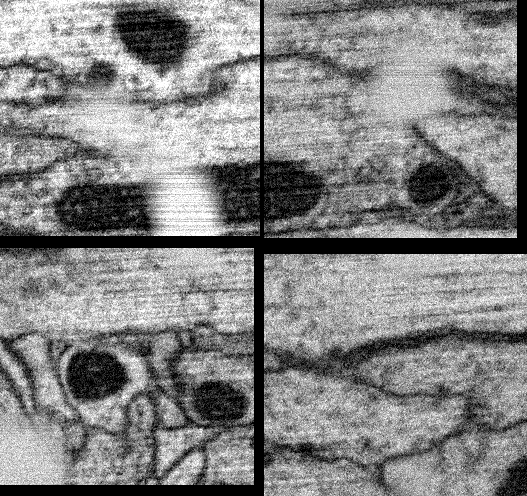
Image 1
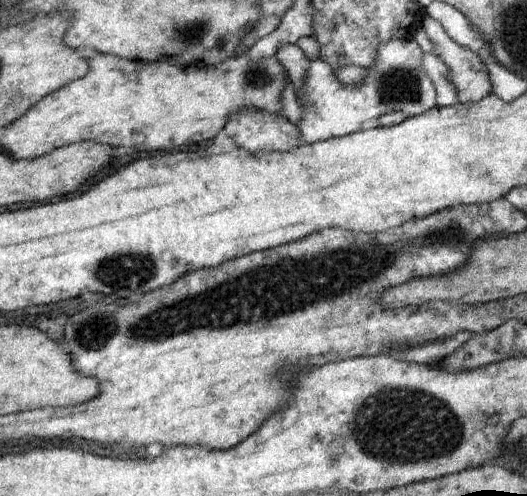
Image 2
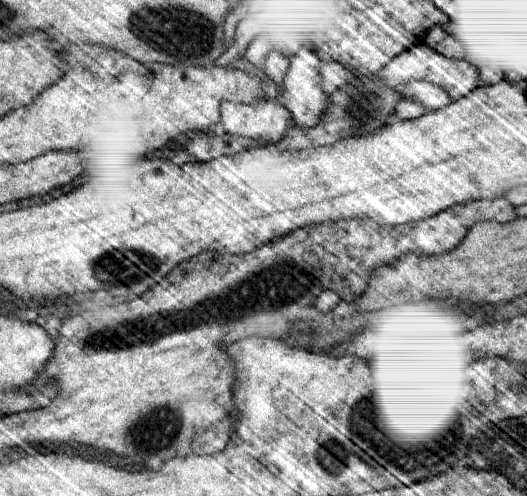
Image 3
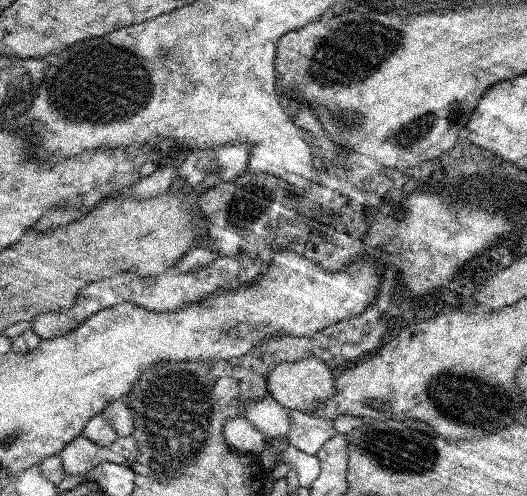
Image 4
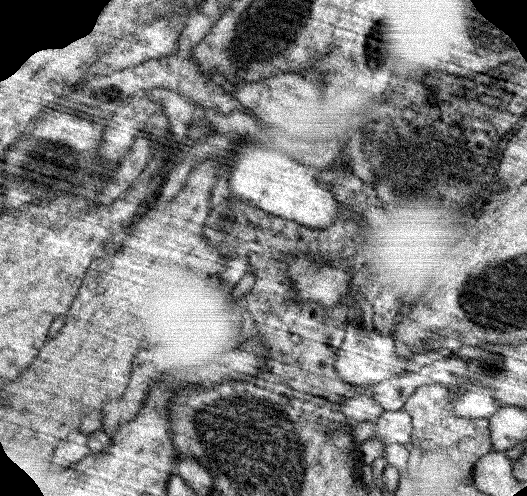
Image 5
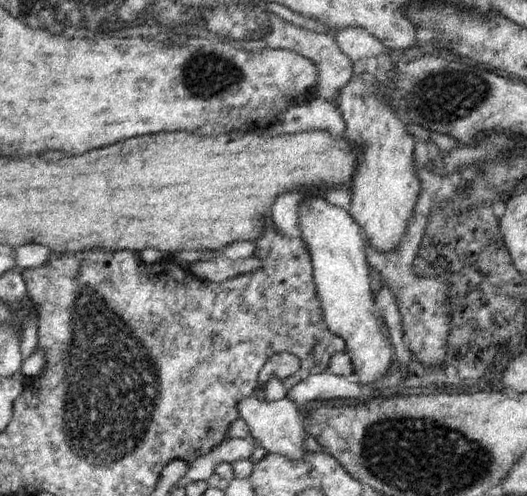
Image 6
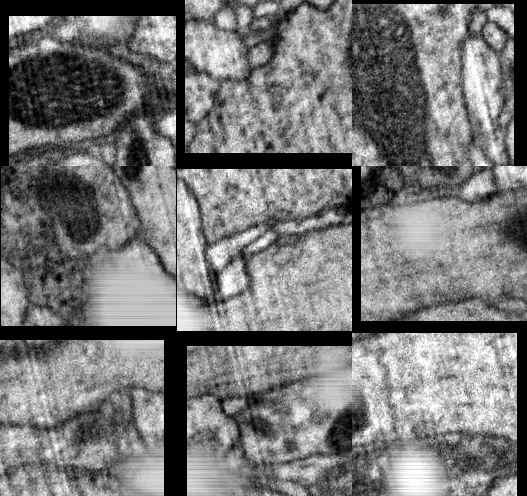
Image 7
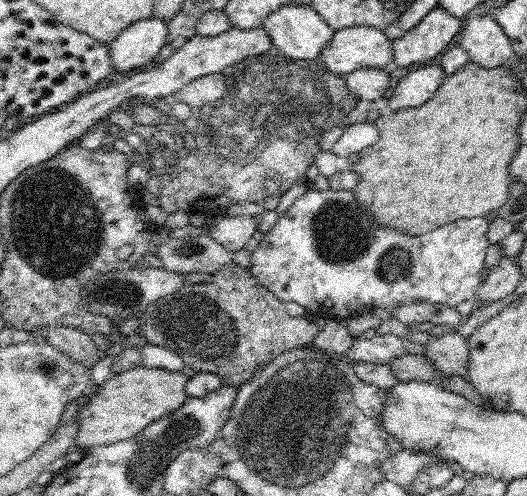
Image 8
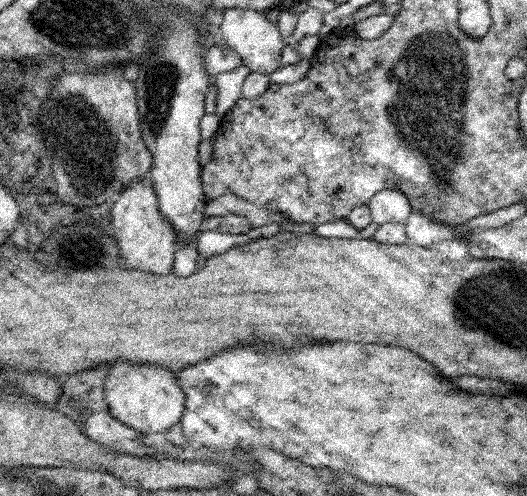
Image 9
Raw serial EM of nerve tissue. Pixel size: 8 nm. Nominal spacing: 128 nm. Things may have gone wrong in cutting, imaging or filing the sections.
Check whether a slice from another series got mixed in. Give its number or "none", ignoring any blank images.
8

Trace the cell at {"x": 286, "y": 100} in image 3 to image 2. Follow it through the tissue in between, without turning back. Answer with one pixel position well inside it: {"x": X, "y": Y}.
{"x": 397, "y": 83}

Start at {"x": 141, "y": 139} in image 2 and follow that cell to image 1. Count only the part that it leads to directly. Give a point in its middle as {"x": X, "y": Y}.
{"x": 329, "y": 414}

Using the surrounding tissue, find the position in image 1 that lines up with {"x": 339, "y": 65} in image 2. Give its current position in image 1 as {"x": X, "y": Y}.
{"x": 144, "y": 402}

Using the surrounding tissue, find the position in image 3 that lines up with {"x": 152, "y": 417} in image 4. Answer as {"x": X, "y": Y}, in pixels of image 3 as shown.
{"x": 400, "y": 98}

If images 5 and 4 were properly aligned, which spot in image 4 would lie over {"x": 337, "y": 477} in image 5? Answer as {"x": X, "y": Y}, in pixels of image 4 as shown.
{"x": 229, "y": 486}

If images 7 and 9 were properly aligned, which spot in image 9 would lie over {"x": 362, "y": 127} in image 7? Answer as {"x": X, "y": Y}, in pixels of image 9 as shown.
{"x": 405, "y": 159}

